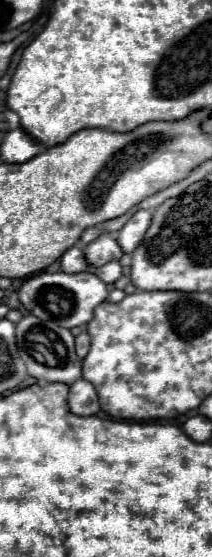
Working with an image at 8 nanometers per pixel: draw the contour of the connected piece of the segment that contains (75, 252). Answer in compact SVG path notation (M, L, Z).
M73 246L69 248L63 256L61 256L61 270L63 272L85 272L89 268L85 256L83 256L83 250L79 246Z

